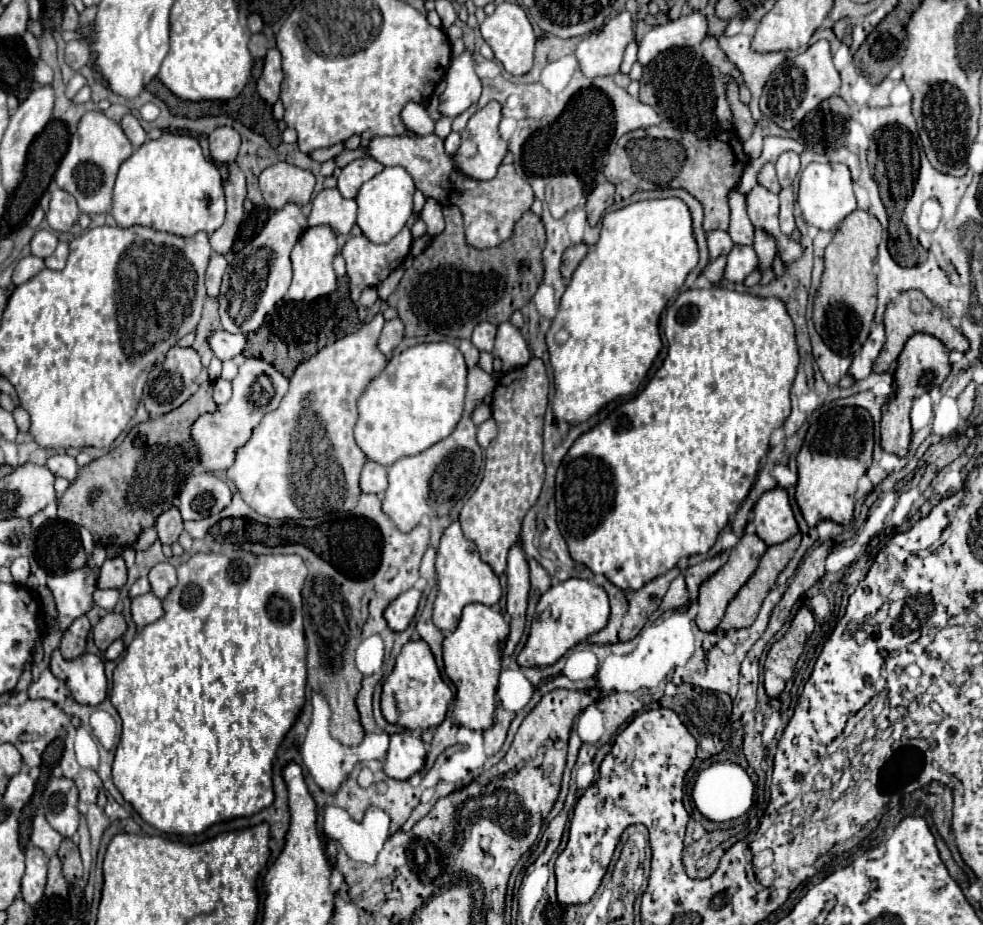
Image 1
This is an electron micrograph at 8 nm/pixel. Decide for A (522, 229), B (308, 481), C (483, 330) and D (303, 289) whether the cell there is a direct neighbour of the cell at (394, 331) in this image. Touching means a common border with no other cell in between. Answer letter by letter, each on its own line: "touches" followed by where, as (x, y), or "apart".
A: touches (403, 324)
B: touches (377, 341)
C: apart
D: apart

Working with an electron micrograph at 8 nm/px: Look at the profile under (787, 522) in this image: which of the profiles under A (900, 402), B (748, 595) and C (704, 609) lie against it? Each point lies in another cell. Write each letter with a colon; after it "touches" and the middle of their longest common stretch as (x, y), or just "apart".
A: apart
B: touches (783, 541)
C: touches (760, 538)

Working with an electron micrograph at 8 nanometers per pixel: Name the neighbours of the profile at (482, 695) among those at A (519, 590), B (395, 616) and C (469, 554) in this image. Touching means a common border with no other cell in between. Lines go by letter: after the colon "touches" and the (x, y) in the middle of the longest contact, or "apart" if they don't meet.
A: touches (505, 638)
B: apart
C: touches (463, 609)

